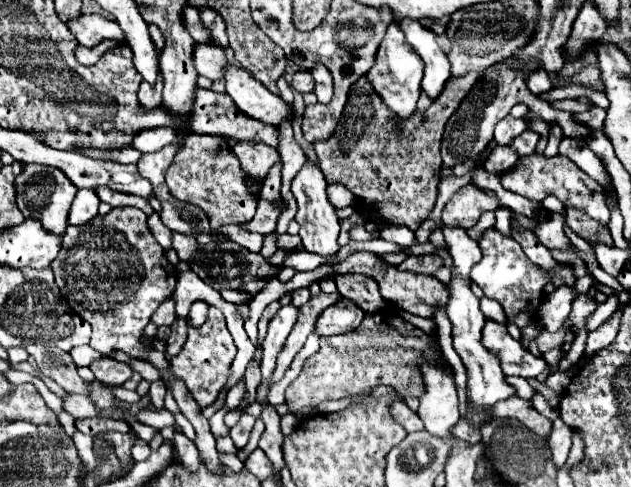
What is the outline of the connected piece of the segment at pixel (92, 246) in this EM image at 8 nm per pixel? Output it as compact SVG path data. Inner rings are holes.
M118 207L108 215L96 215L90 223L68 227L62 237L60 255L52 261L56 285L60 287L66 303L92 325L90 347L100 353L124 351L134 359L152 363L162 377L170 381L170 393L176 399L182 415L196 429L196 447L204 461L220 467L214 435L210 433L208 419L202 415L200 405L192 399L186 385L172 373L170 363L162 351L154 349L154 339L144 339L144 327L152 313L174 293L176 267L168 263L164 249L148 229L148 217L134 207Z

